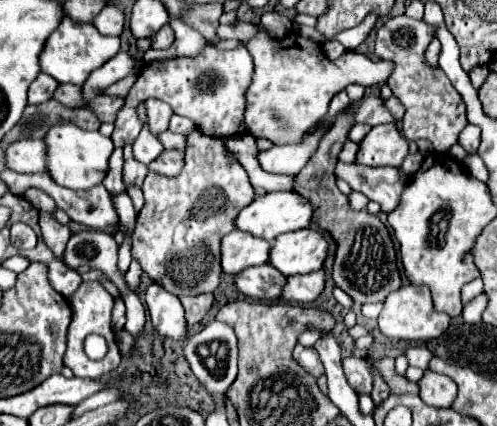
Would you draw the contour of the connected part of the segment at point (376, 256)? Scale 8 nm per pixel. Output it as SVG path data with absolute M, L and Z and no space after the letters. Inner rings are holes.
M340 114L332 128L324 134L318 152L310 158L310 162L302 168L298 176L294 176L294 188L292 192L300 194L302 198L310 200L314 206L312 222L318 224L322 230L330 232L330 236L336 242L336 254L334 254L334 270L332 278L338 288L342 288L356 304L368 304L384 300L390 292L400 288L400 274L396 268L396 252L394 244L390 240L390 234L386 226L380 222L378 216L368 214L366 210L354 212L348 206L348 198L336 188L334 184L334 166L336 156L342 150L344 142L348 140L350 132L350 114Z

